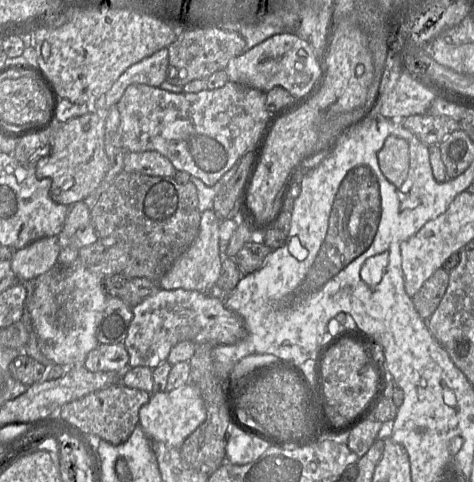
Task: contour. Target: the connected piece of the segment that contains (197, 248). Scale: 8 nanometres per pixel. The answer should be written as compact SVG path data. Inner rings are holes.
M212 209L201 214L199 233L190 247L176 260L159 282L165 290L185 289L210 292L221 274L222 257L219 245L219 228L221 219Z

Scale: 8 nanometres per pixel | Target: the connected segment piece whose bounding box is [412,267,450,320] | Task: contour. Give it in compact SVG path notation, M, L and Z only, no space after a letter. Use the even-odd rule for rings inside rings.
M437 269L412 297L415 309L424 320L428 320L441 302L449 285L449 272Z

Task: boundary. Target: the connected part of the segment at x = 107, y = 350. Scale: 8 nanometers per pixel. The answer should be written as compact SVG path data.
M100 343L88 353L84 366L92 372L122 373L129 367L129 354L124 343Z

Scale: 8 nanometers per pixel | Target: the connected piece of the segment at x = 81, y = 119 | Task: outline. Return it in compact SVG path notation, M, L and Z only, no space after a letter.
M88 112L65 123L57 123L51 130L50 152L35 163L38 179L50 178L50 196L60 204L70 206L83 201L98 188L110 168L105 152L105 119L101 112Z

